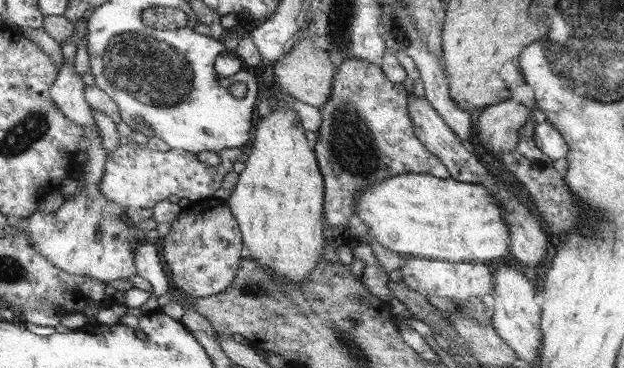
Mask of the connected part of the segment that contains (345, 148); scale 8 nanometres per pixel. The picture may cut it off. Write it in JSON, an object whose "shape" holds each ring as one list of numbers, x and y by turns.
{"shape":[[355,57,339,65,331,99,320,108,323,125,315,145,324,176,326,225,346,227,349,217,356,215,361,190,395,175,417,173,451,179,443,161,417,138,408,107,403,84,393,83,379,64]]}

